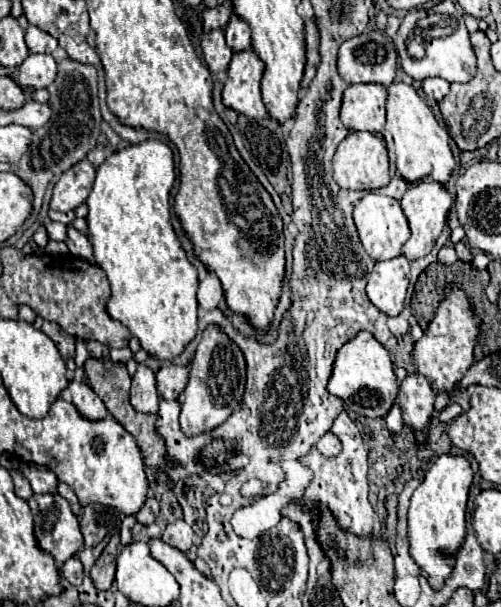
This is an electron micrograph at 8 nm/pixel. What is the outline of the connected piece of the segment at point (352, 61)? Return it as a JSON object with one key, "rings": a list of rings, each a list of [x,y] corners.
{"rings":[[[382,30],[364,32],[340,46],[338,52],[338,72],[348,84],[362,84],[362,82],[376,82],[390,86],[396,78],[396,66],[398,66],[398,54],[394,50],[394,44],[390,36]]]}

